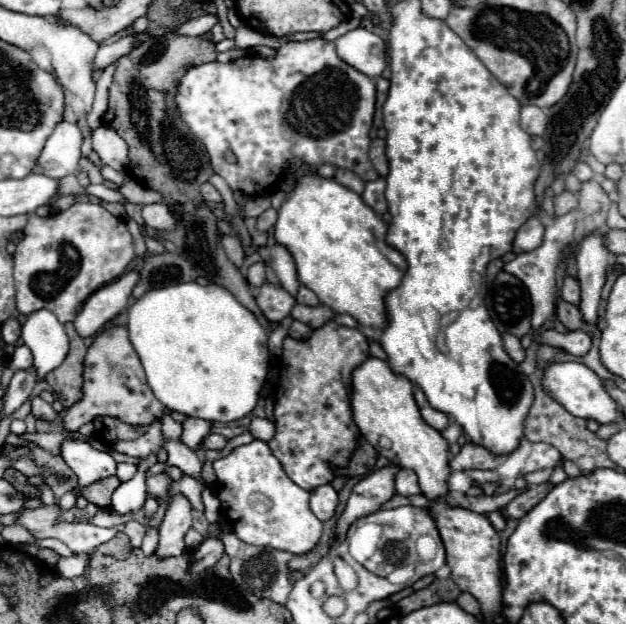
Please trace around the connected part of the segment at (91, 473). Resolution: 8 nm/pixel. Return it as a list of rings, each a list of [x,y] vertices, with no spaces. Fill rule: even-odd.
[[[67,438],[61,442],[61,458],[77,474],[79,488],[85,488],[101,478],[115,474],[117,462],[109,452],[99,452],[89,446],[89,442]]]

